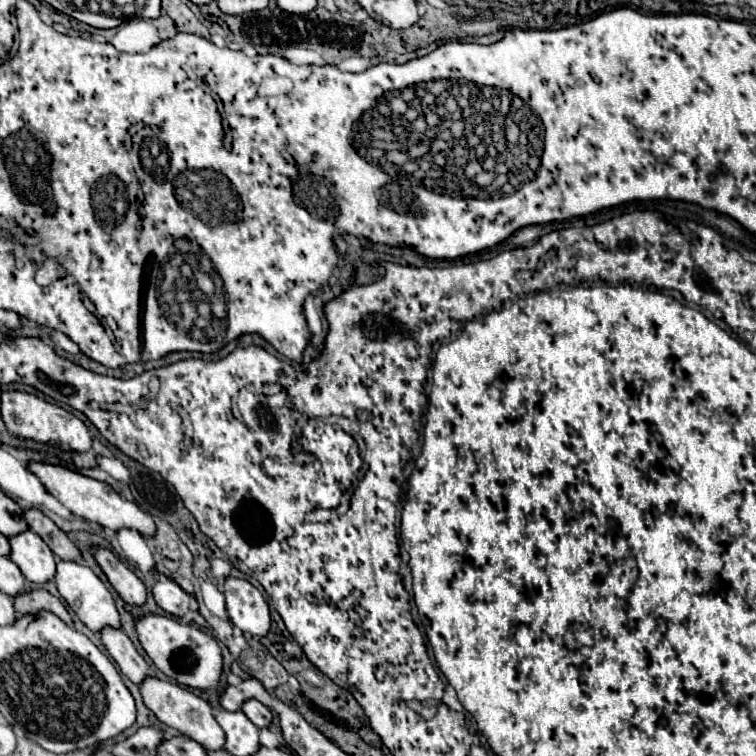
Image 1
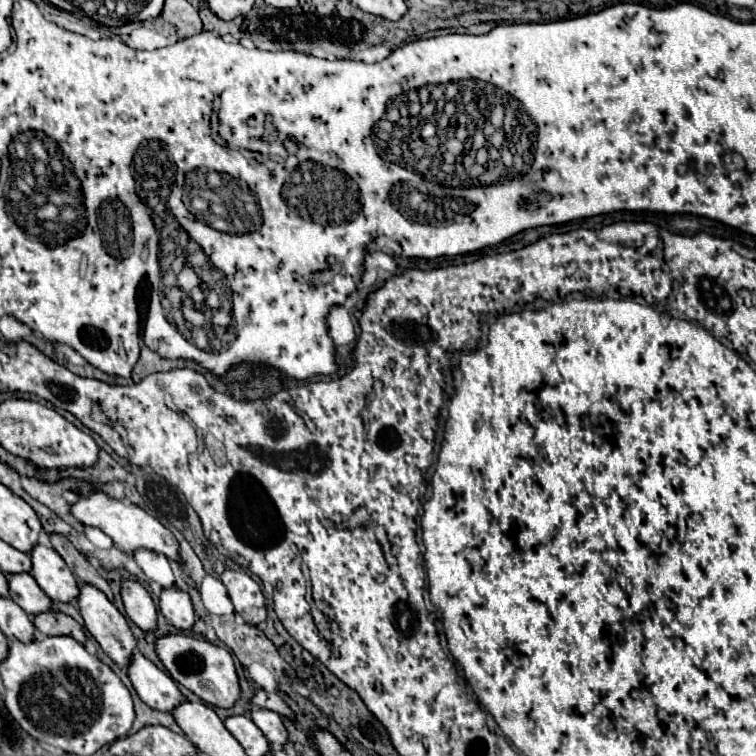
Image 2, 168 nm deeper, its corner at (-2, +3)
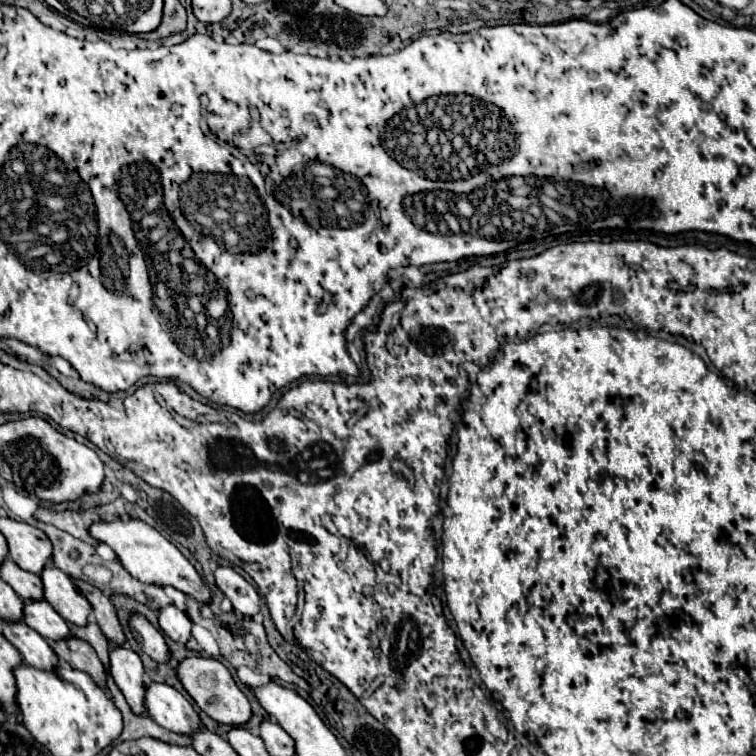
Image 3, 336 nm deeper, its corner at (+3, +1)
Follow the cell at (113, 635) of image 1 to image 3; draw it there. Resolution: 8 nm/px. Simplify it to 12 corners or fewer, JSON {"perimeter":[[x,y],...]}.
{"perimeter":[[145,683],[145,709],[155,723],[193,735],[199,715],[177,689]]}

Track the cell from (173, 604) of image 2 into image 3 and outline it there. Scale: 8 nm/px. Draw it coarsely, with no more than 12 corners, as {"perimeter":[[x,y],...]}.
{"perimeter":[[167,605],[159,611],[159,625],[167,637],[187,643],[191,619]]}

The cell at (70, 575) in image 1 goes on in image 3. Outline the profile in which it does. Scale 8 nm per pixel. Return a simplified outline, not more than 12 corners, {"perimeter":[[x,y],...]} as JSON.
{"perimeter":[[123,645],[109,651],[109,673],[135,713],[143,713],[145,673]]}

